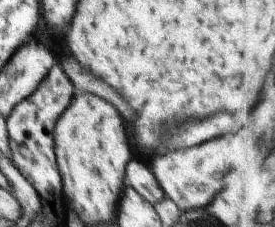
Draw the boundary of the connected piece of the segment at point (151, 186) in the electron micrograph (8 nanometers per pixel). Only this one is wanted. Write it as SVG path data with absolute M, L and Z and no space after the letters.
M135 159L129 161L125 166L124 185L133 188L152 206L165 198L160 183L151 173L150 167L139 163L139 161L135 161Z

